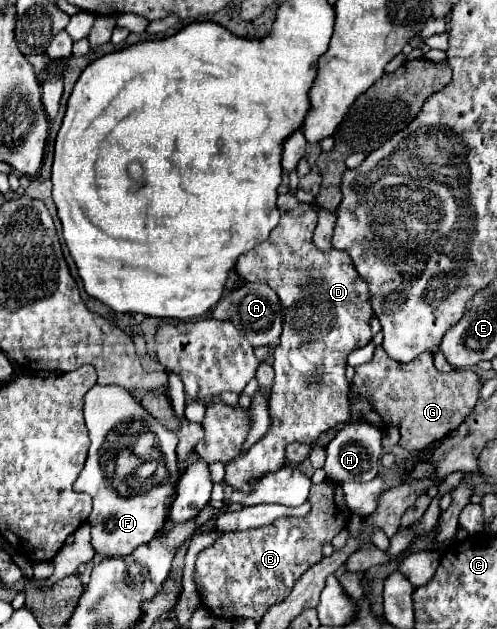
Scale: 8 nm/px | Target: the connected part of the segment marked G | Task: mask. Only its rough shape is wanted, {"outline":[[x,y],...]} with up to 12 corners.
{"outline":[[382,347],[356,367],[350,421],[398,425],[418,453],[478,401],[472,369],[432,353],[396,363]]}

